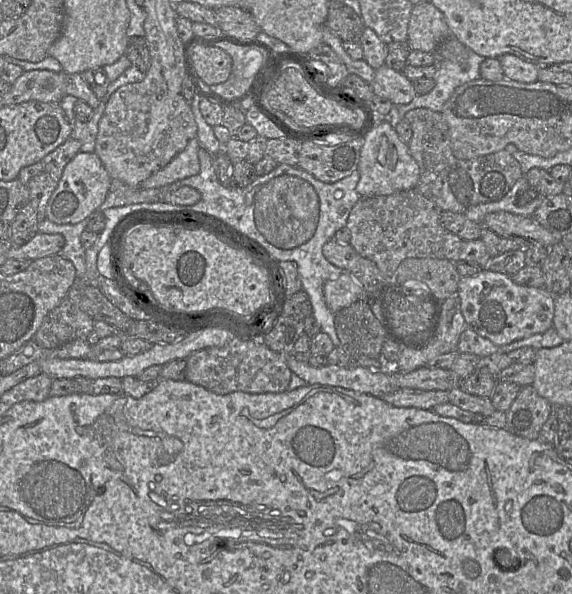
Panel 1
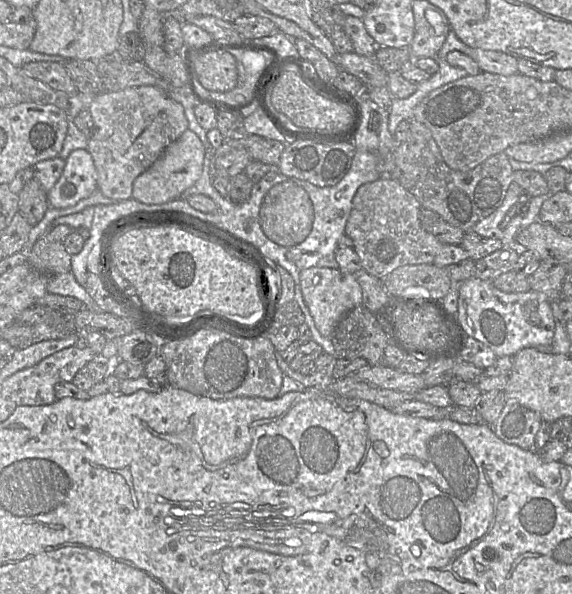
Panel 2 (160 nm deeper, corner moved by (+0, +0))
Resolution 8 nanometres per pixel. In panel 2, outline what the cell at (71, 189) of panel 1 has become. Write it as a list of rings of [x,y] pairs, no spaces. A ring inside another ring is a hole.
[[[77,149],[65,160],[63,172],[47,193],[51,207],[64,209],[76,205],[97,189],[97,171],[86,149]]]

